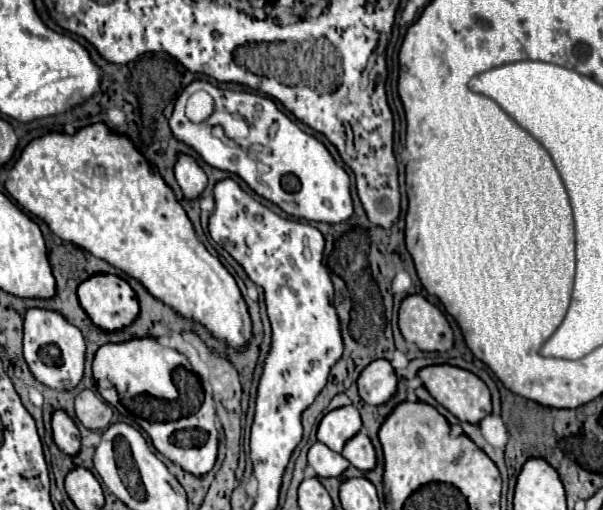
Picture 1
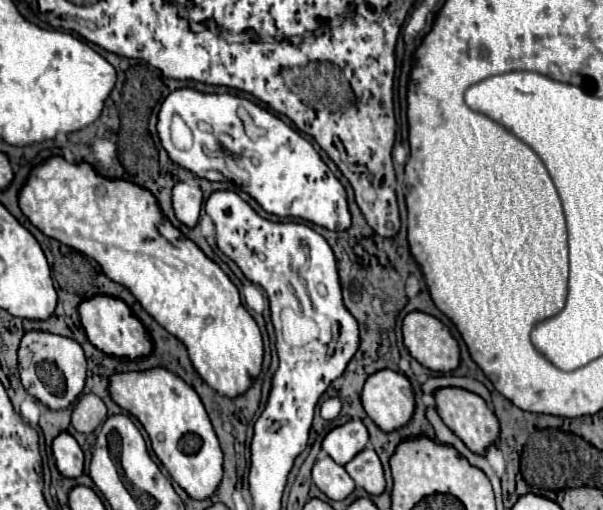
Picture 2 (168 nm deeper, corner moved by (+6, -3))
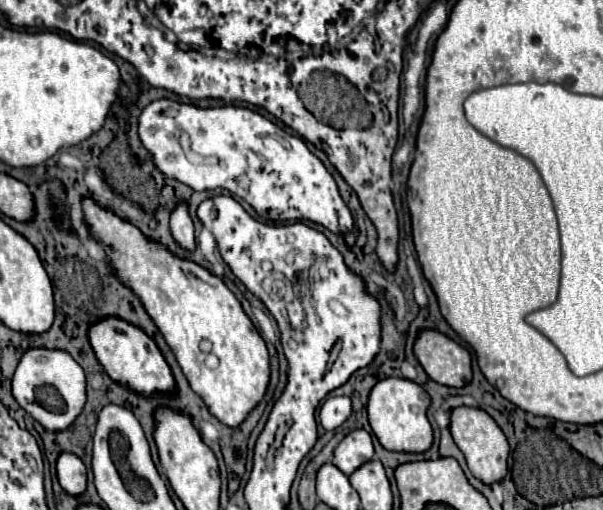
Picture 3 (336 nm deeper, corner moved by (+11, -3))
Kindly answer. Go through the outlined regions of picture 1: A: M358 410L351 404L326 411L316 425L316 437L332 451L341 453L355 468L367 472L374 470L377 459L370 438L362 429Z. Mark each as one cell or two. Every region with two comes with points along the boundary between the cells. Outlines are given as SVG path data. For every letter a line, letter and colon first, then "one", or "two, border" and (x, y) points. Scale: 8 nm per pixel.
A: two, border (361, 428), (343, 445), (341, 452)

